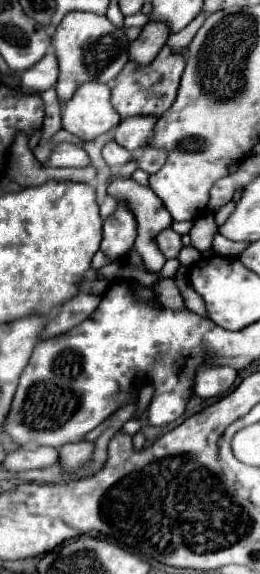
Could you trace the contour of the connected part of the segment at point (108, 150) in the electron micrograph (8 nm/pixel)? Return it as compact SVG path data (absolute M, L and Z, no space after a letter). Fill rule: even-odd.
M109 141L109 143L103 147L103 159L107 161L109 167L113 167L113 165L123 165L123 163L127 163L131 157L133 157L133 155L131 155L125 147L121 147L119 143L115 143L115 141Z

